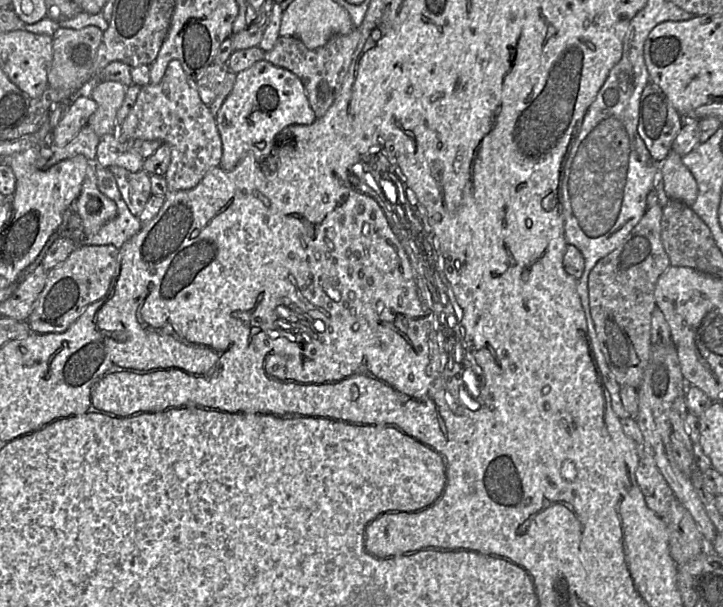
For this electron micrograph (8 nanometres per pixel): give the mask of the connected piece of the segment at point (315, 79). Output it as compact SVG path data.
M356 28L349 34L332 37L322 47L310 50L297 38L280 36L272 50L265 52L263 60L295 74L305 88L309 105L316 118L321 118L326 114L340 92L360 38L360 30Z

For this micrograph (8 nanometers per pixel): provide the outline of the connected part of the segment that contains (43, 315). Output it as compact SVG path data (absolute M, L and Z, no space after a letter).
M78 244L64 262L49 270L44 289L27 319L30 333L64 332L88 305L103 298L117 273L119 252L113 245Z

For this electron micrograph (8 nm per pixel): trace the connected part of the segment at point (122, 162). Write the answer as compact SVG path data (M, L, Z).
M116 132L100 137L94 163L100 167L109 168L110 166L119 166L131 172L137 172L142 170L144 160L140 153L132 146L132 141L121 139L118 132Z

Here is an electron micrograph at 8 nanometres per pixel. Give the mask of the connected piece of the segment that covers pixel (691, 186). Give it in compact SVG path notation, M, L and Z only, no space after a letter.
M671 152L659 165L659 180L662 181L669 199L692 206L698 197L698 184L691 171L683 164L682 156Z

